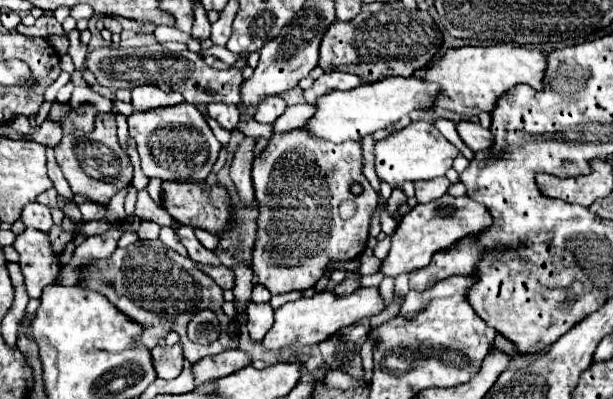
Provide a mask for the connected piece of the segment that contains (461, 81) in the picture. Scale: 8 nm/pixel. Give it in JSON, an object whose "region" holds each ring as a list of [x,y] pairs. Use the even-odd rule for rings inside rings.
{"region":[[[496,42],[488,47],[461,47],[449,49],[449,53],[433,67],[429,67],[425,81],[435,81],[443,85],[443,93],[437,97],[437,105],[451,109],[465,119],[479,117],[481,111],[491,113],[497,105],[497,99],[513,89],[515,85],[527,83],[533,89],[543,89],[545,75],[545,53],[525,45]]]}

